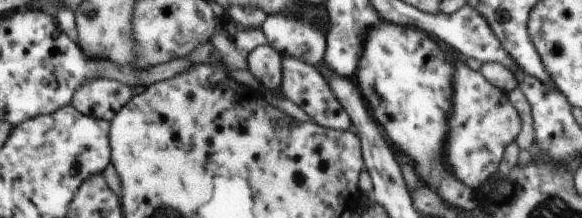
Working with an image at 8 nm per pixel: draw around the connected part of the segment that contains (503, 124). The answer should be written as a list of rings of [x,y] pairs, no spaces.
[[[458,56],[459,69],[456,74],[454,113],[450,119],[448,158],[455,175],[467,186],[481,189],[489,177],[497,172],[503,157],[503,149],[515,141],[521,121],[519,113],[507,99],[507,95],[491,85],[480,71],[467,66],[464,58]]]

